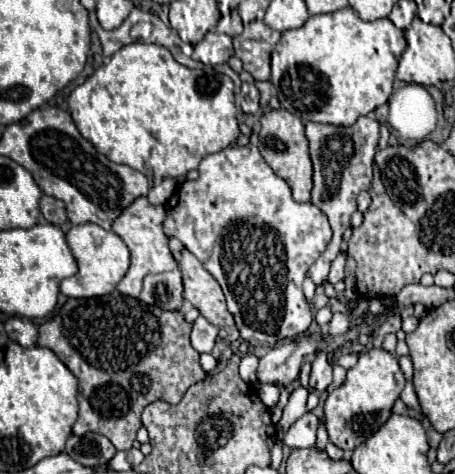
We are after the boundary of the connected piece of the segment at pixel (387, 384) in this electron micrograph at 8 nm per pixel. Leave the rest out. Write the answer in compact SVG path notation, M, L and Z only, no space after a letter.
M372 348L360 354L356 366L346 372L344 384L334 388L324 404L324 422L330 442L342 450L354 450L368 440L390 418L392 406L398 400L404 384L404 374L394 354L386 352L384 348Z

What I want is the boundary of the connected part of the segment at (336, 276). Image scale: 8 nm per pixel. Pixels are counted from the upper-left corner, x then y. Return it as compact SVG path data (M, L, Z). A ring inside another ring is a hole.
M342 252L342 254L338 254L336 260L332 262L332 268L330 268L330 272L328 272L328 282L330 282L330 284L336 284L336 282L340 282L340 280L344 278L346 258L348 258L348 256Z

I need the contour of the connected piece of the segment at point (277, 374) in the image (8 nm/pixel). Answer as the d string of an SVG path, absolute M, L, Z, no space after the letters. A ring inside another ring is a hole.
M306 336L300 340L290 340L272 348L264 358L260 358L256 376L260 382L286 386L300 374L300 366L308 354L324 350L326 340L322 336Z

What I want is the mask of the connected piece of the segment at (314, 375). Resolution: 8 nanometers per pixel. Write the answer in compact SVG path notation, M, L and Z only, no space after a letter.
M316 354L312 362L312 372L310 372L310 388L316 392L324 392L332 384L332 366L326 358L326 354Z

